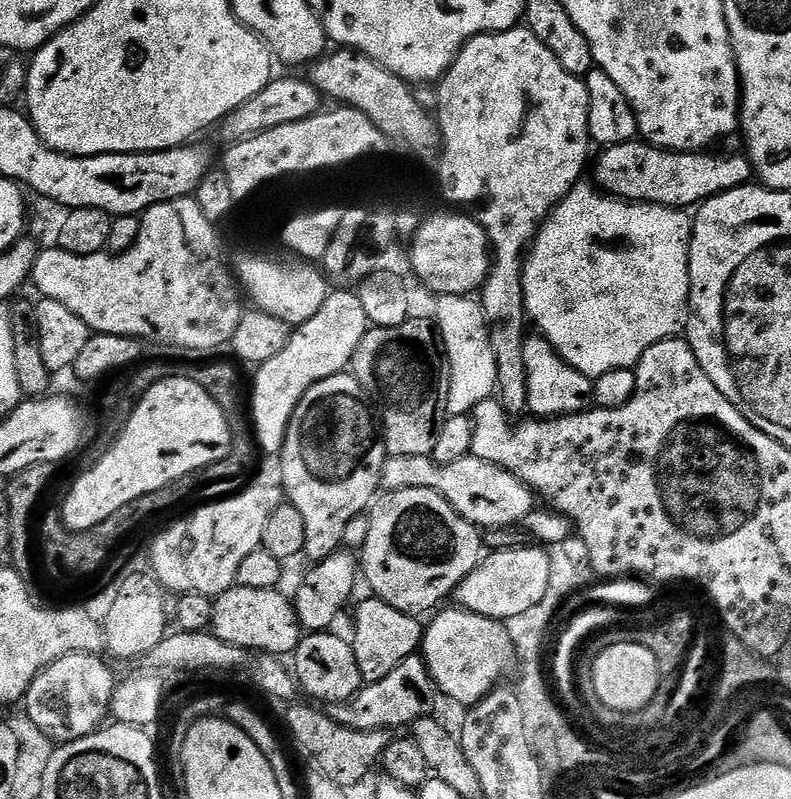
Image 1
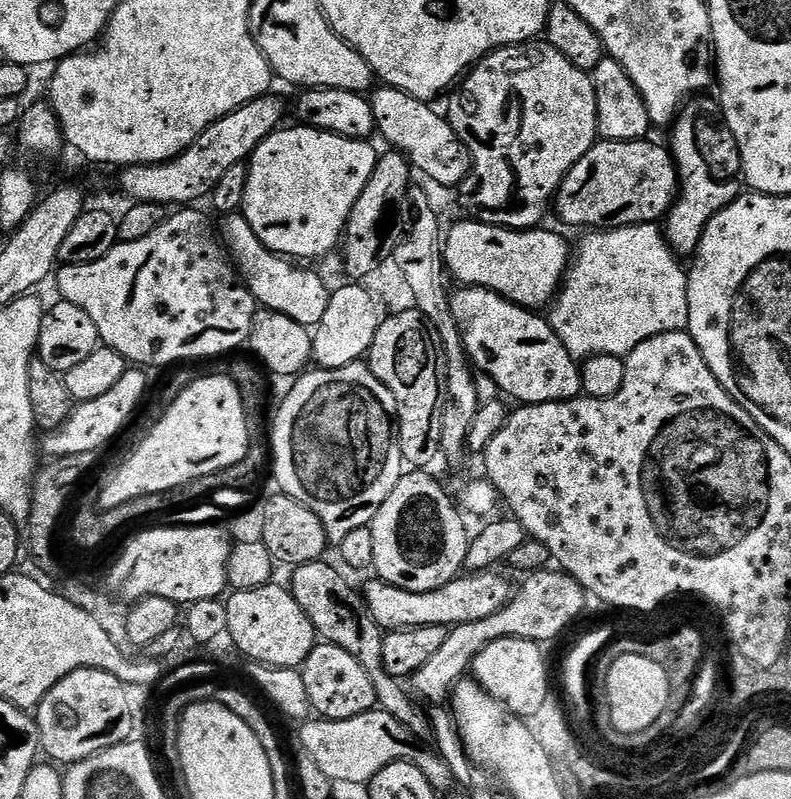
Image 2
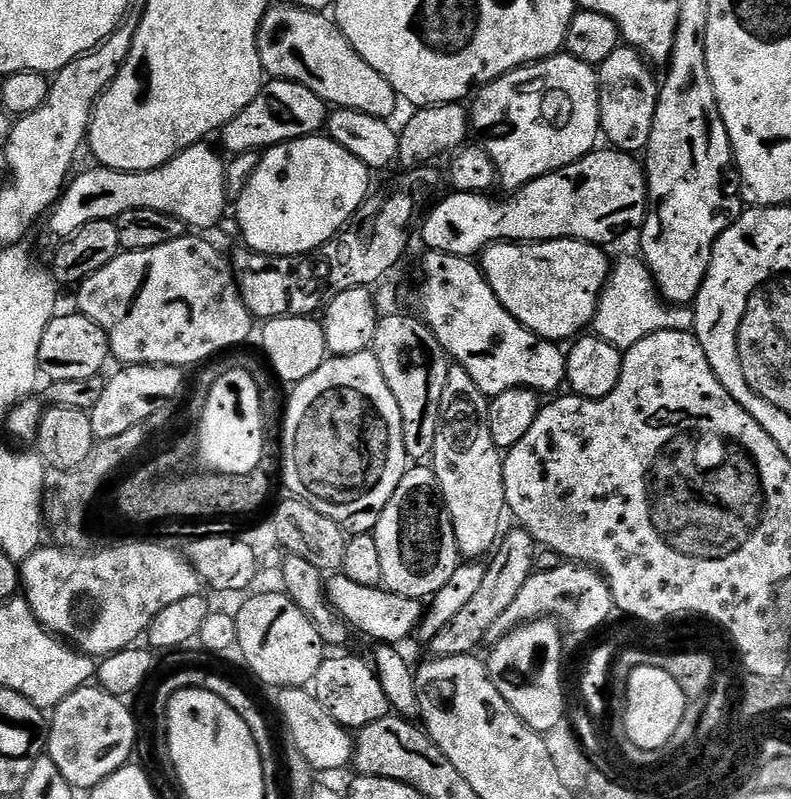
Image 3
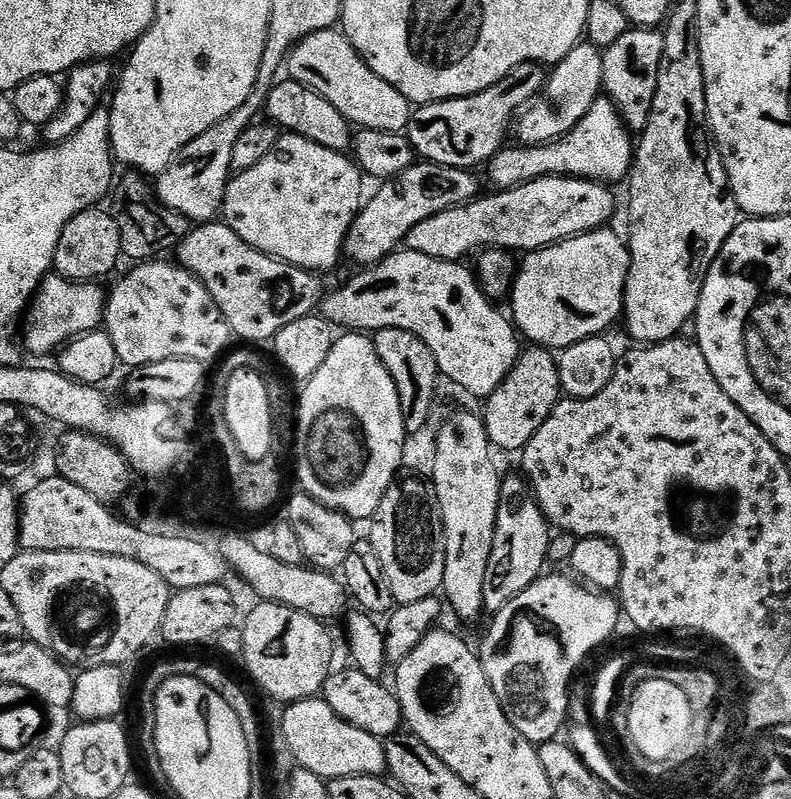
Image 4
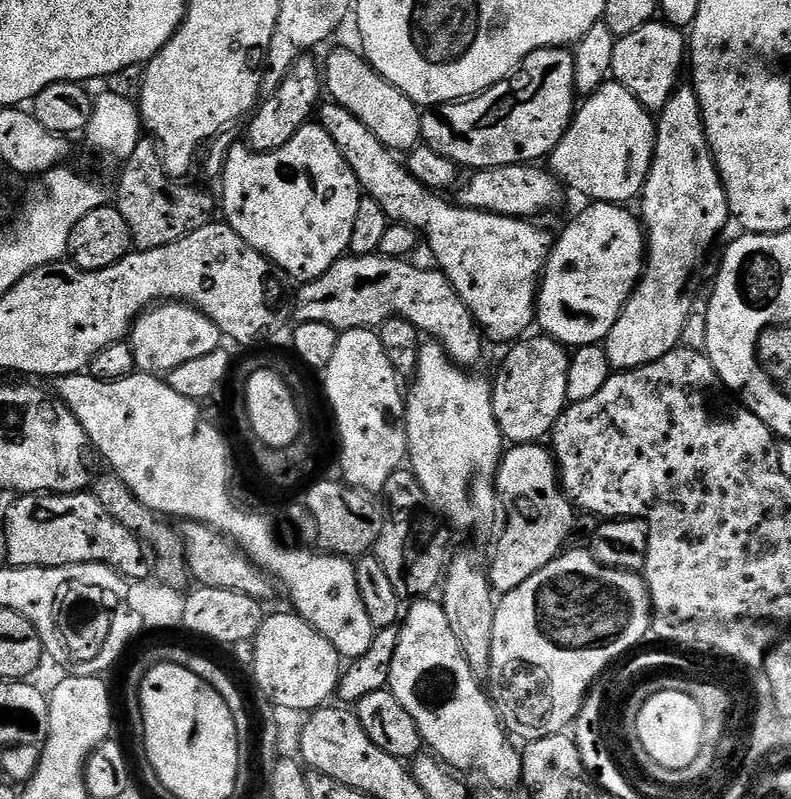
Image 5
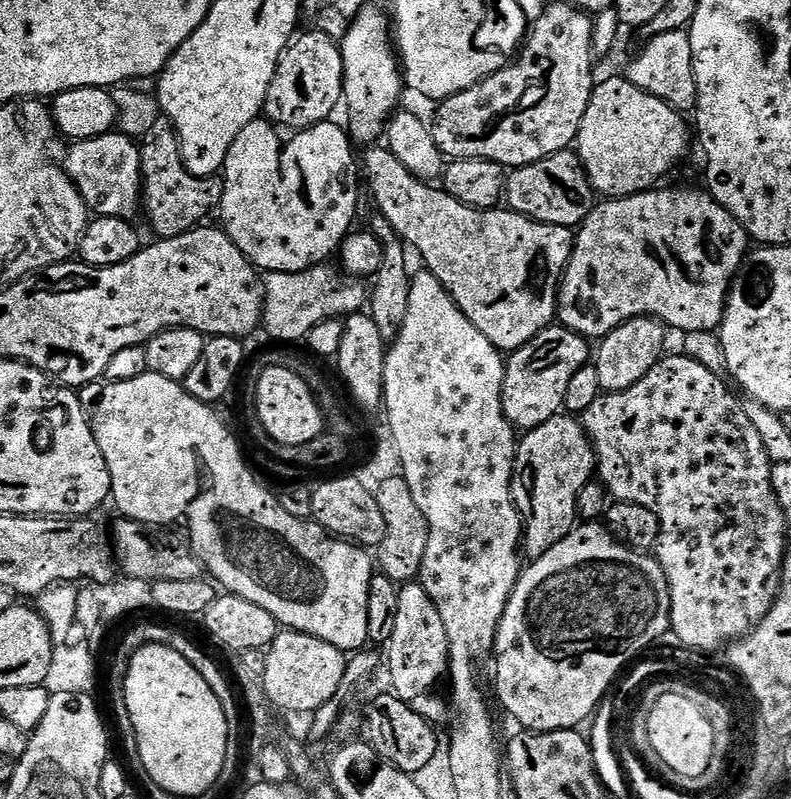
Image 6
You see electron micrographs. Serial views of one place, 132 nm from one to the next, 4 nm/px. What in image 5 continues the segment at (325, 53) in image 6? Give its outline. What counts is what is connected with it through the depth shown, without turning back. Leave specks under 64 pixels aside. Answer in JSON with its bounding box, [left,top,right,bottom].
[246,55,322,152]

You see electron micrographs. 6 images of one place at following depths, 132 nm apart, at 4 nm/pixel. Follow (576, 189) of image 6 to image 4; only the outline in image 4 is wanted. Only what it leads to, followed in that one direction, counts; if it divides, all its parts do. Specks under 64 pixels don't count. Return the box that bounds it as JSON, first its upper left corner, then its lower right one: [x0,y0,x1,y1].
[346,162,481,266]

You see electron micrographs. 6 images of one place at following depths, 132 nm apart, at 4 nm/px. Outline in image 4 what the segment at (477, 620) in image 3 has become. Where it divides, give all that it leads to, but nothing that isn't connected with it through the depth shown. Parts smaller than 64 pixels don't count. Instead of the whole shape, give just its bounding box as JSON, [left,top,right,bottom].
[484,475,550,614]

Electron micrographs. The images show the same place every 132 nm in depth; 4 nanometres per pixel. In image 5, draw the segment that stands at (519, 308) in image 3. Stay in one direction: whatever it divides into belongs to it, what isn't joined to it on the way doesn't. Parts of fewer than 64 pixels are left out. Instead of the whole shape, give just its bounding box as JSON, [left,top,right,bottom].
[536,202,646,350]

